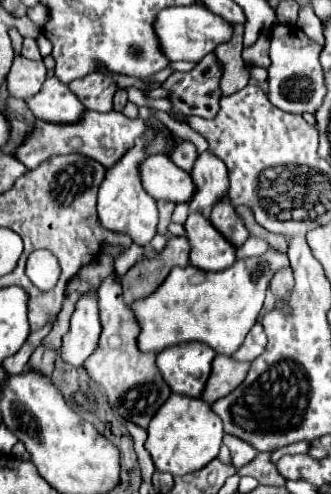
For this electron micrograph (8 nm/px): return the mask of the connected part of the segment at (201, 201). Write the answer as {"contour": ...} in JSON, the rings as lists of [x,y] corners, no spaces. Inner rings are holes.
{"contour":[[[204,151],[194,161],[190,175],[194,183],[198,183],[198,195],[194,195],[194,199],[190,201],[190,211],[208,213],[212,203],[228,193],[226,165],[212,151]]]}

